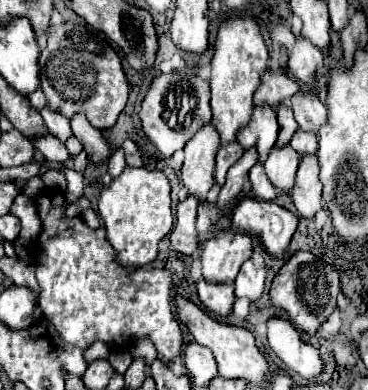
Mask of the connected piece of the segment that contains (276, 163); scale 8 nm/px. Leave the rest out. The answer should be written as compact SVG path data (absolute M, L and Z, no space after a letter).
M282 145L282 149L278 149L278 147L270 149L270 153L264 161L264 169L266 169L268 179L274 183L274 187L288 193L294 187L298 163L300 163L298 153L294 153L294 149L290 149L290 145Z

